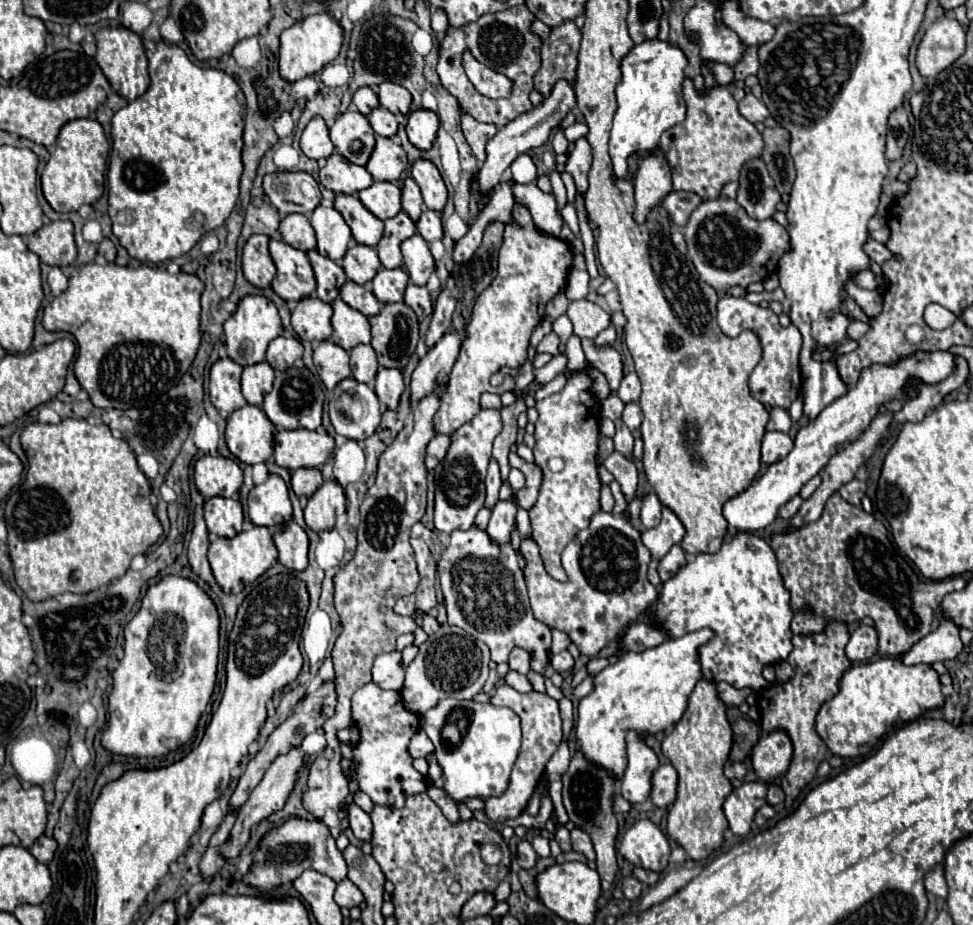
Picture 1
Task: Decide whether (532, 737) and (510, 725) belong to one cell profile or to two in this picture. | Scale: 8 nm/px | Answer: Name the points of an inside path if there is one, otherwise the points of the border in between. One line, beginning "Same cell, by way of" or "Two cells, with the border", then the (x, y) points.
Two cells, with the border (483, 800), (502, 796), (506, 792), (513, 766), (517, 761), (522, 746), (522, 728), (519, 715), (515, 714), (511, 708), (495, 706), (490, 703)

